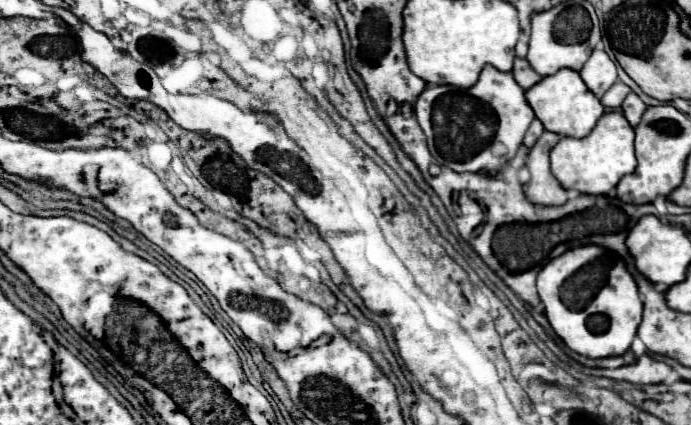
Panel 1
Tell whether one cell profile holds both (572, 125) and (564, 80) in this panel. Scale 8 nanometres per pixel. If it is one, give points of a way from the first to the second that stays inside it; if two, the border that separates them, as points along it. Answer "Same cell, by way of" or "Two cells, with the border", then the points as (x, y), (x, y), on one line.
Same cell, by way of (565, 105)

